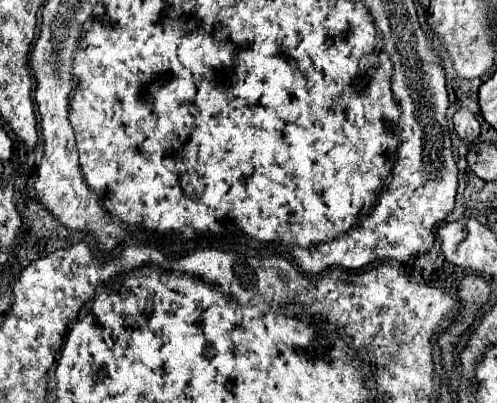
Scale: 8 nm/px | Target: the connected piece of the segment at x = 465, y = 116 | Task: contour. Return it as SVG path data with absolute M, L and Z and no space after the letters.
M461 107L461 109L453 115L453 125L455 125L457 135L459 135L463 141L467 141L469 145L473 145L473 143L477 141L477 137L479 137L479 121L475 119L475 115L473 115L469 109Z

